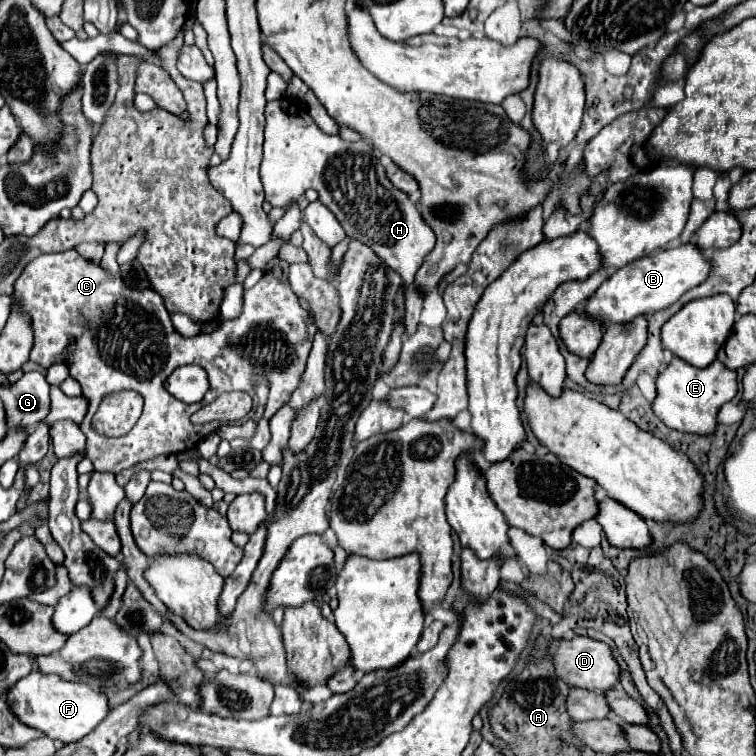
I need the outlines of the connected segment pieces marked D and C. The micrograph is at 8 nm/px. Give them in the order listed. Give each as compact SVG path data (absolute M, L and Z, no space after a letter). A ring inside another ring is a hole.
M576 636L574 640L556 640L548 648L548 656L552 656L556 662L558 678L562 678L566 684L572 684L574 688L608 692L608 688L614 688L620 682L620 668L612 656L610 646L604 642L592 640L588 636ZM578 684L598 684L598 686L578 686Z
M76 250L44 254L32 260L24 268L22 276L16 280L12 298L30 316L30 326L34 330L34 346L30 350L30 360L40 364L42 368L50 368L52 364L64 362L68 364L70 376L80 382L82 396L88 400L88 414L80 424L82 432L88 438L86 456L92 460L96 472L112 472L112 474L118 474L142 460L150 460L160 454L180 454L180 452L192 450L206 436L202 436L204 426L192 424L190 416L202 406L214 402L220 394L248 392L254 398L254 408L240 422L250 420L256 412L256 394L252 390L252 374L266 374L270 378L270 396L264 406L264 418L270 420L290 400L292 392L296 390L300 382L300 374L306 368L308 352L312 348L312 336L316 332L314 320L298 304L292 288L288 284L278 282L272 274L264 274L254 288L244 290L244 312L236 320L224 322L216 332L212 332L212 336L198 334L194 338L184 338L176 334L176 330L172 328L170 314L164 306L164 298L150 284L144 288L128 286L120 272L112 274L100 268L100 264L94 264L92 260L80 256ZM186 364L198 364L208 372L210 390L196 404L184 404L176 400L164 386L164 382L174 372L174 368L180 368ZM124 388L138 390L144 396L144 412L140 420L136 422L136 426L126 436L120 436L120 438L100 436L92 428L92 418L96 414L96 408L104 394L124 390Z

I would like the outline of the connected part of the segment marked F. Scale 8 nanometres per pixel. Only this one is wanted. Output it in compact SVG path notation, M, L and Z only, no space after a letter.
M33 658L31 663L30 674L24 676L24 680L18 680L6 694L6 702L20 722L44 732L52 740L70 744L84 738L106 718L108 702L102 692L96 692L86 684L60 680L60 676L42 674Z

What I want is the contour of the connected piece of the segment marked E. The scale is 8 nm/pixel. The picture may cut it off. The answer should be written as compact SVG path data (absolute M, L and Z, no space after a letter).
M674 358L666 370L656 378L658 396L652 404L656 416L680 432L696 432L696 436L712 436L718 426L718 410L738 394L738 376L728 370L720 360L714 360L708 368L694 368L684 360Z

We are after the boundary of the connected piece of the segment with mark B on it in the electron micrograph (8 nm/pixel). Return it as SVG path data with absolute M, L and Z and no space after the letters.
M682 244L672 250L642 256L640 260L632 260L632 264L626 264L624 268L610 274L600 284L600 288L586 300L584 312L588 318L598 320L602 324L628 324L640 314L650 314L668 308L684 292L704 282L708 272L710 262L694 244Z

